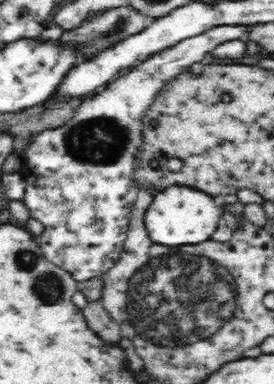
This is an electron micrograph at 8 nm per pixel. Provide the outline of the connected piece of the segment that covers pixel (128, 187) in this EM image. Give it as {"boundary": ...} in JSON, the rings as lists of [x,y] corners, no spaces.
{"boundary":[[[246,25],[213,26],[198,36],[181,40],[146,58],[138,66],[120,72],[104,87],[82,97],[74,107],[75,114],[62,126],[38,130],[30,136],[20,152],[23,165],[19,173],[27,184],[22,201],[28,207],[31,218],[39,220],[44,226],[42,235],[37,238],[44,256],[55,266],[68,272],[73,280],[82,282],[88,278],[100,277],[114,266],[115,260],[120,256],[139,188],[133,174],[143,153],[143,122],[157,94],[174,77],[190,70],[191,64],[200,62],[219,44],[236,38],[247,41]]]}

